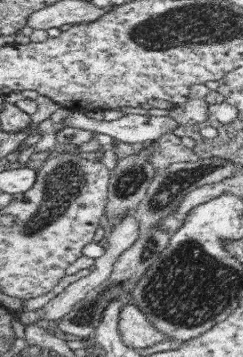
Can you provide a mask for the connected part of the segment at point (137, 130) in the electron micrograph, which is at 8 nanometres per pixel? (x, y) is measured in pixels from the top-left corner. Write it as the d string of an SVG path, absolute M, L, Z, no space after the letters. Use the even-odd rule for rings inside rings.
M72 111L55 125L57 131L74 127L94 134L110 135L114 140L126 144L144 144L163 139L166 133L173 132L178 126L178 122L170 116L127 114L113 121L105 121L90 118L80 111Z

